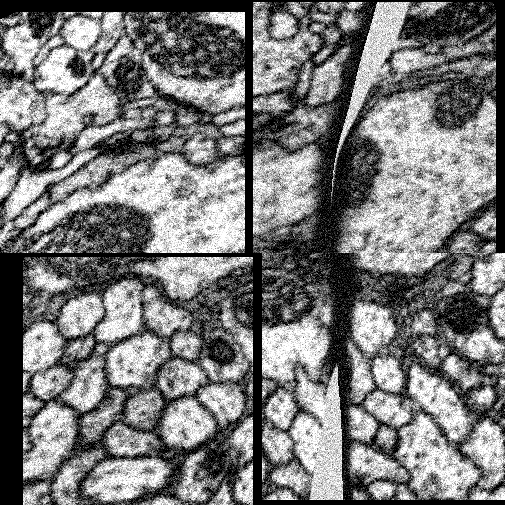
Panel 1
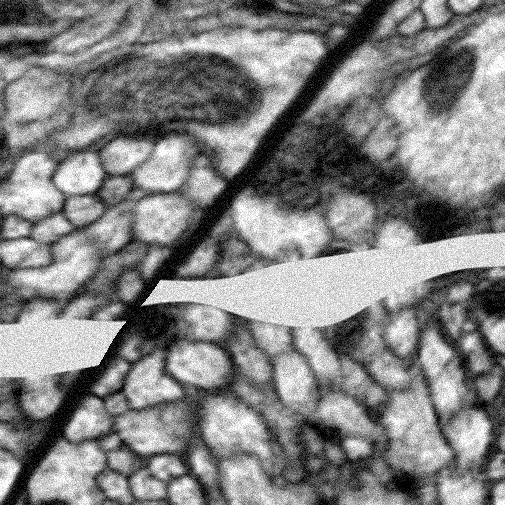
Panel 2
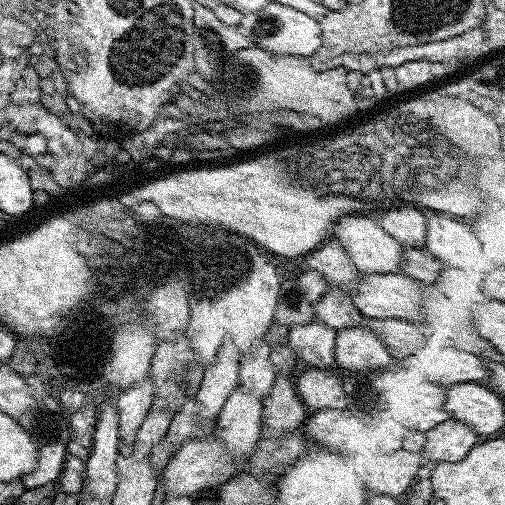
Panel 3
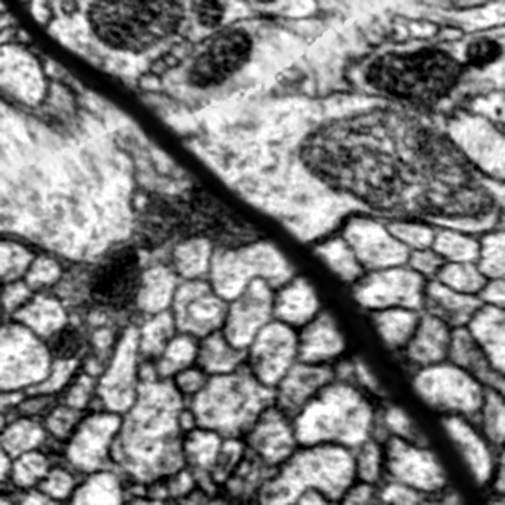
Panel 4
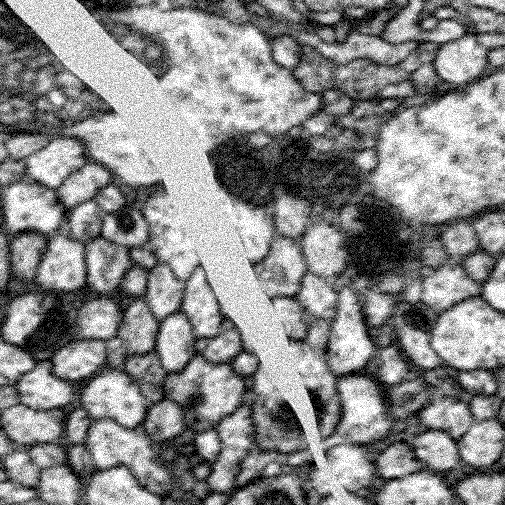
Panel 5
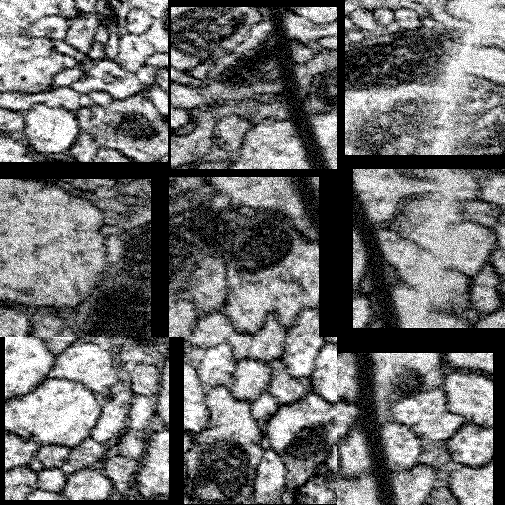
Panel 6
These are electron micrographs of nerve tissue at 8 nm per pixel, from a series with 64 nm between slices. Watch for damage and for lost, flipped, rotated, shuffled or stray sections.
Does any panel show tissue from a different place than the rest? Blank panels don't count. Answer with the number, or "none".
none

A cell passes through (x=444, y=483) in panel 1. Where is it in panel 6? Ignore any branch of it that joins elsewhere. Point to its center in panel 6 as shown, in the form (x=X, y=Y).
(x=222, y=465)

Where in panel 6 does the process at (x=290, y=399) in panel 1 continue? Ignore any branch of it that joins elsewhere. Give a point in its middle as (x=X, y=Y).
(x=314, y=332)

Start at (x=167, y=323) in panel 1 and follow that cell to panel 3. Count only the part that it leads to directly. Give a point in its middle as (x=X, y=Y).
(x=339, y=270)

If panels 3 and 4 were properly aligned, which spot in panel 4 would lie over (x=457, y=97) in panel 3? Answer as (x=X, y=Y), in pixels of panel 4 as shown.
(x=482, y=118)

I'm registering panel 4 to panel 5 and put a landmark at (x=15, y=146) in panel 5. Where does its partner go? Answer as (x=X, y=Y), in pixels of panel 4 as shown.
(x=425, y=238)

